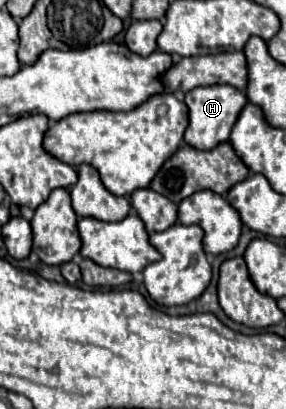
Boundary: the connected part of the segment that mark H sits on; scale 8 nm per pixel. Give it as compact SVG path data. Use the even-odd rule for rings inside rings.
M210 85L210 87L196 87L186 93L184 103L190 109L190 125L184 133L184 141L198 149L210 149L218 143L228 141L230 131L242 111L242 107L248 103L246 95L230 85Z

